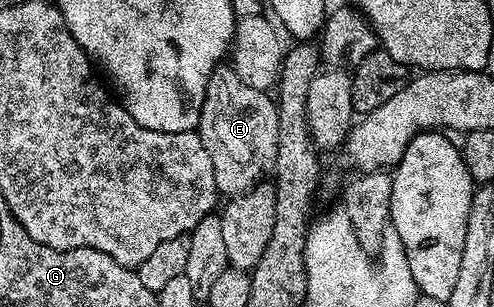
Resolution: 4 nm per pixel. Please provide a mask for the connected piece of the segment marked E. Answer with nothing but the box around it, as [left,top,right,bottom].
[199,63,278,197]

